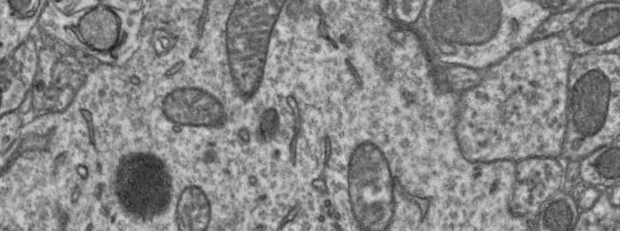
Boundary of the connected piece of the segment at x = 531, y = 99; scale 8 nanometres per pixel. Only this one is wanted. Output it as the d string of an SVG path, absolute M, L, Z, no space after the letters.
M555 34L531 40L487 68L480 84L460 96L456 135L465 158L472 162L562 158L569 69L574 56L563 36Z

